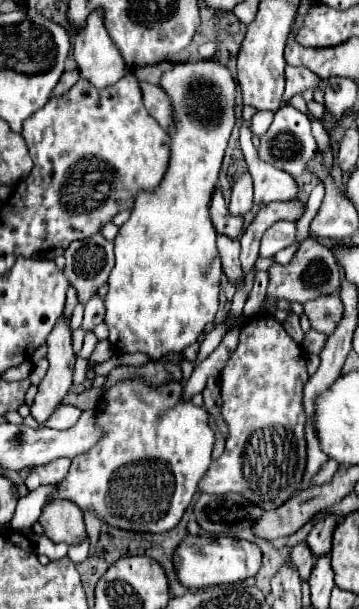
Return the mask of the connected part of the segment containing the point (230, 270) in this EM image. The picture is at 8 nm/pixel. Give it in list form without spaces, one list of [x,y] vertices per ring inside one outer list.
[[[217,235],[217,251],[227,279],[231,279],[237,285],[243,285],[243,275],[239,267],[239,241],[229,239],[227,235]]]

